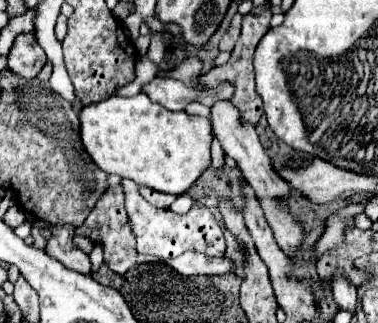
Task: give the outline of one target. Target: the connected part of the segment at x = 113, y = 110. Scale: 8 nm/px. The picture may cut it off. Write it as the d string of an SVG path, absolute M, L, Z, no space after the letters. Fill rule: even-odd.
M144 92L132 98L112 96L84 106L80 112L82 142L100 170L130 178L158 192L180 196L210 166L212 126L204 116L192 116L184 110L166 110L146 96Z

